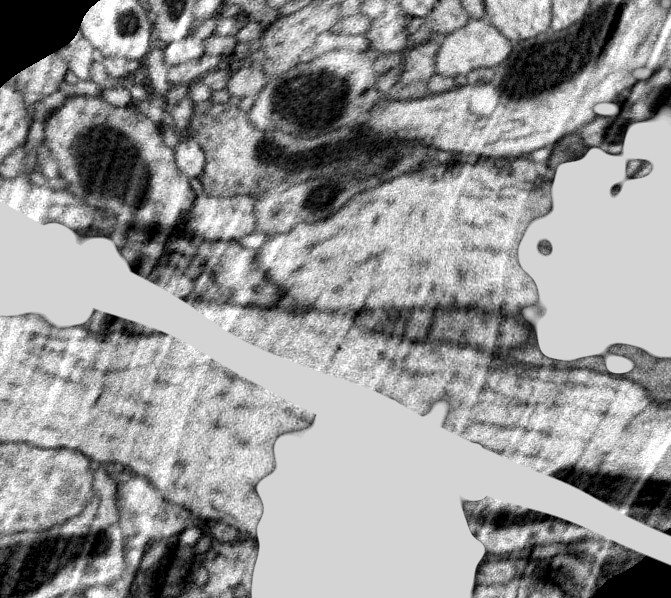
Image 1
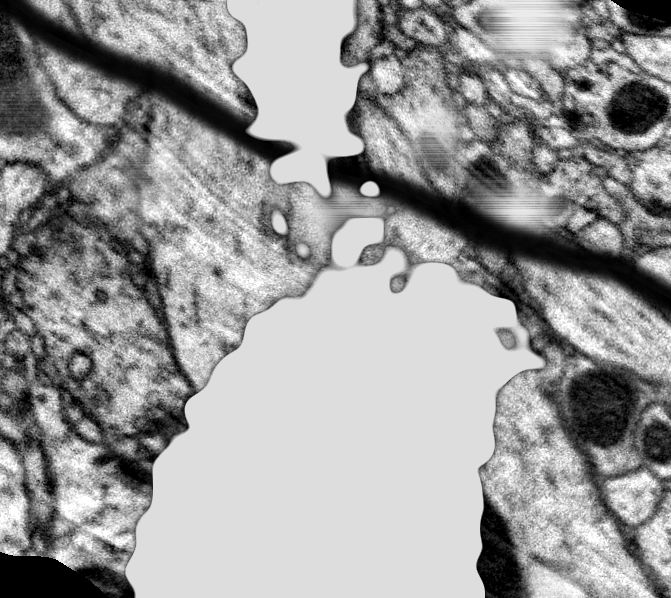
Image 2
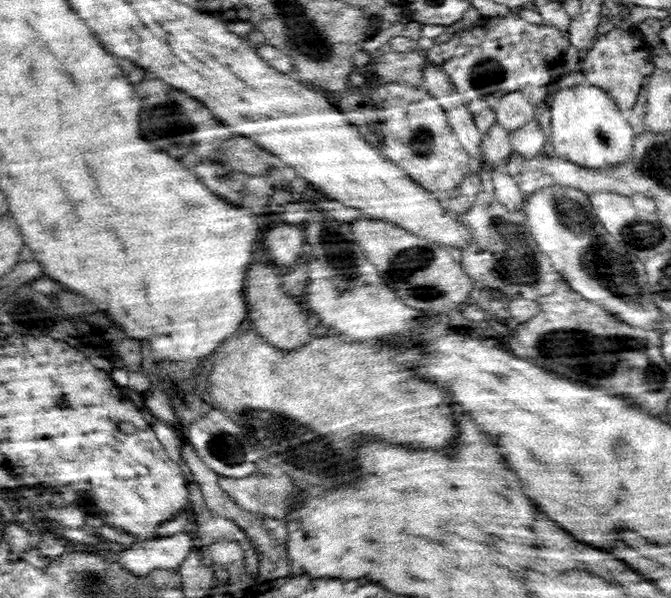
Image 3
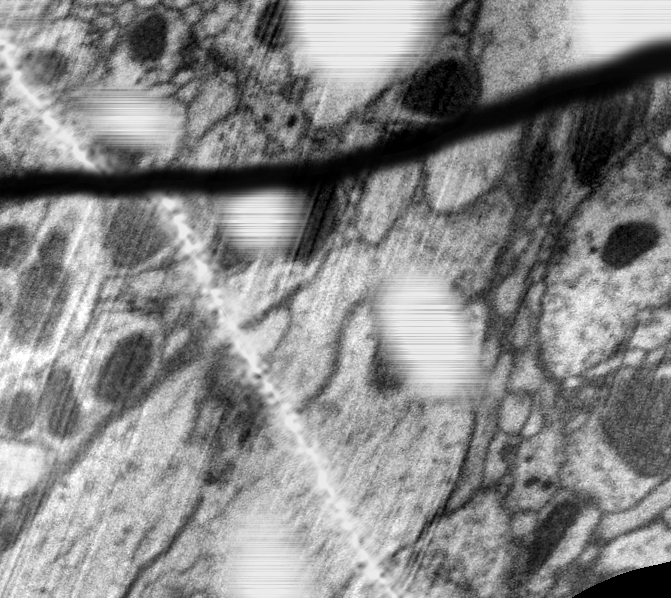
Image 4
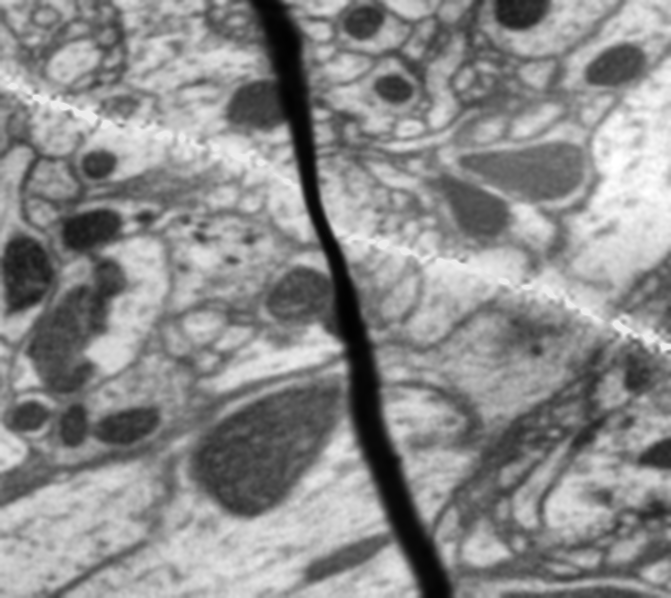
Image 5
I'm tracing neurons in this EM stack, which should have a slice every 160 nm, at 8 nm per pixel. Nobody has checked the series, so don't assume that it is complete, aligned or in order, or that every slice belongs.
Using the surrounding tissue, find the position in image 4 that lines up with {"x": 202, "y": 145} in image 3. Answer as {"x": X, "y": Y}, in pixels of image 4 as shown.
{"x": 418, "y": 116}

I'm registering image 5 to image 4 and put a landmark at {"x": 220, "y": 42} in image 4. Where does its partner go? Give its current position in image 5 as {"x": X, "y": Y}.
{"x": 336, "y": 86}

